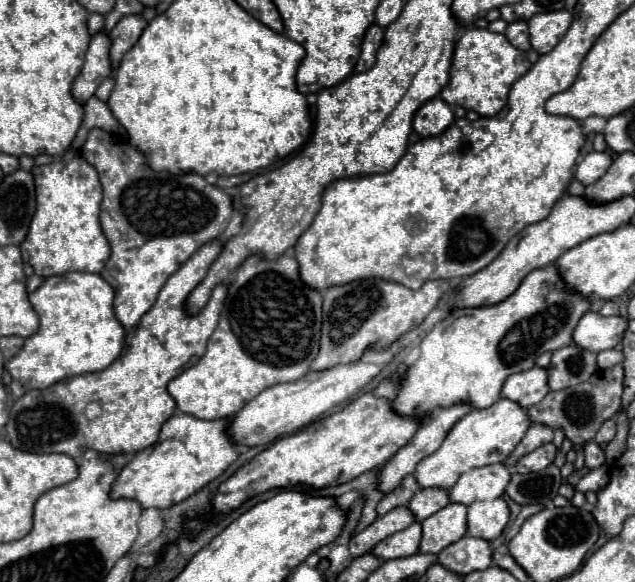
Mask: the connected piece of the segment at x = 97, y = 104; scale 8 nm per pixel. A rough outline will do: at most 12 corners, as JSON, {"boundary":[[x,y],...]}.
{"boundary":[[98,97],[84,105],[84,119],[72,153],[80,151],[88,131],[100,127],[112,135],[118,121]]}

